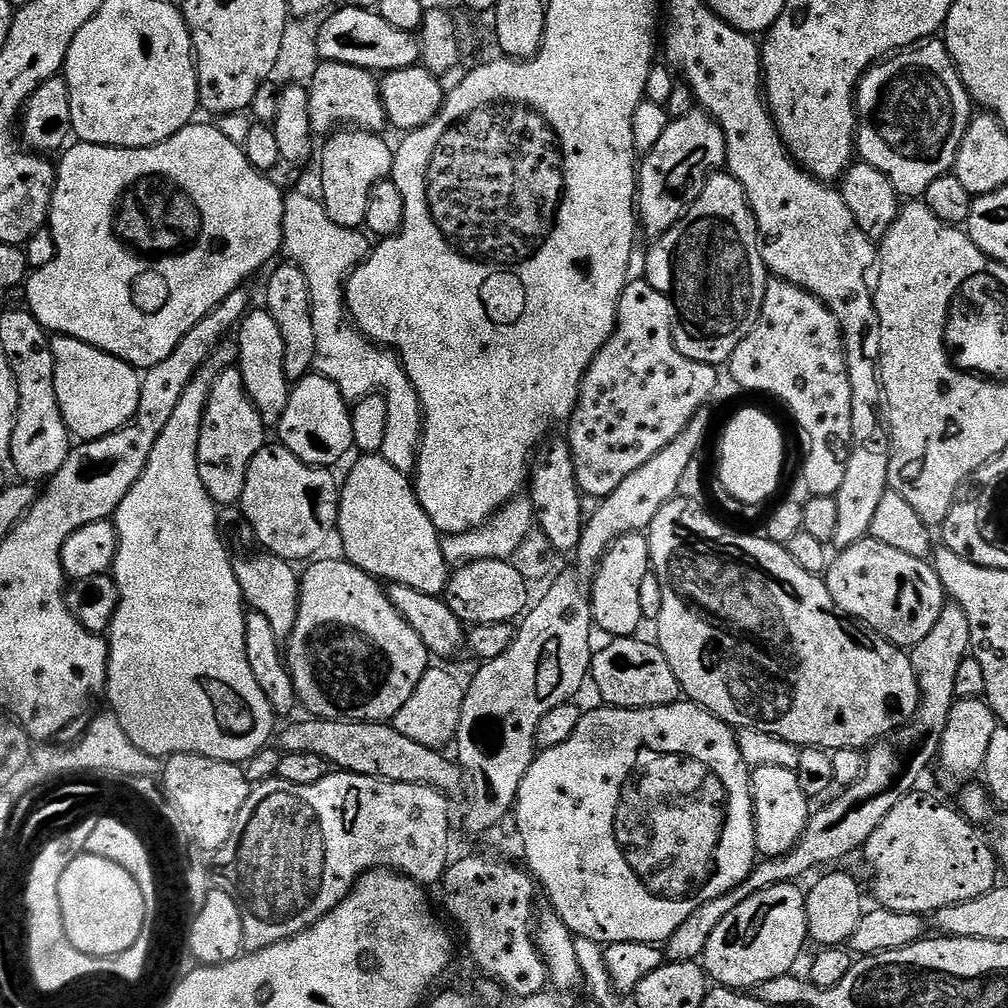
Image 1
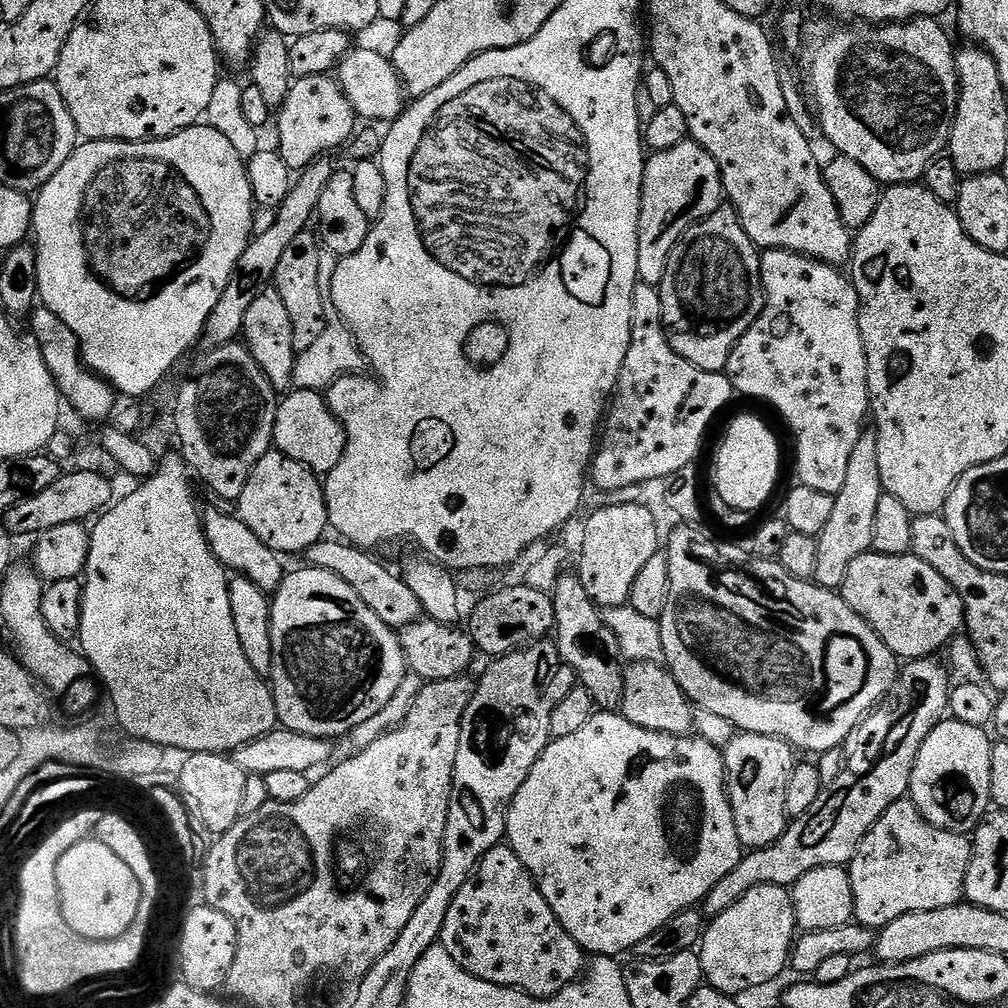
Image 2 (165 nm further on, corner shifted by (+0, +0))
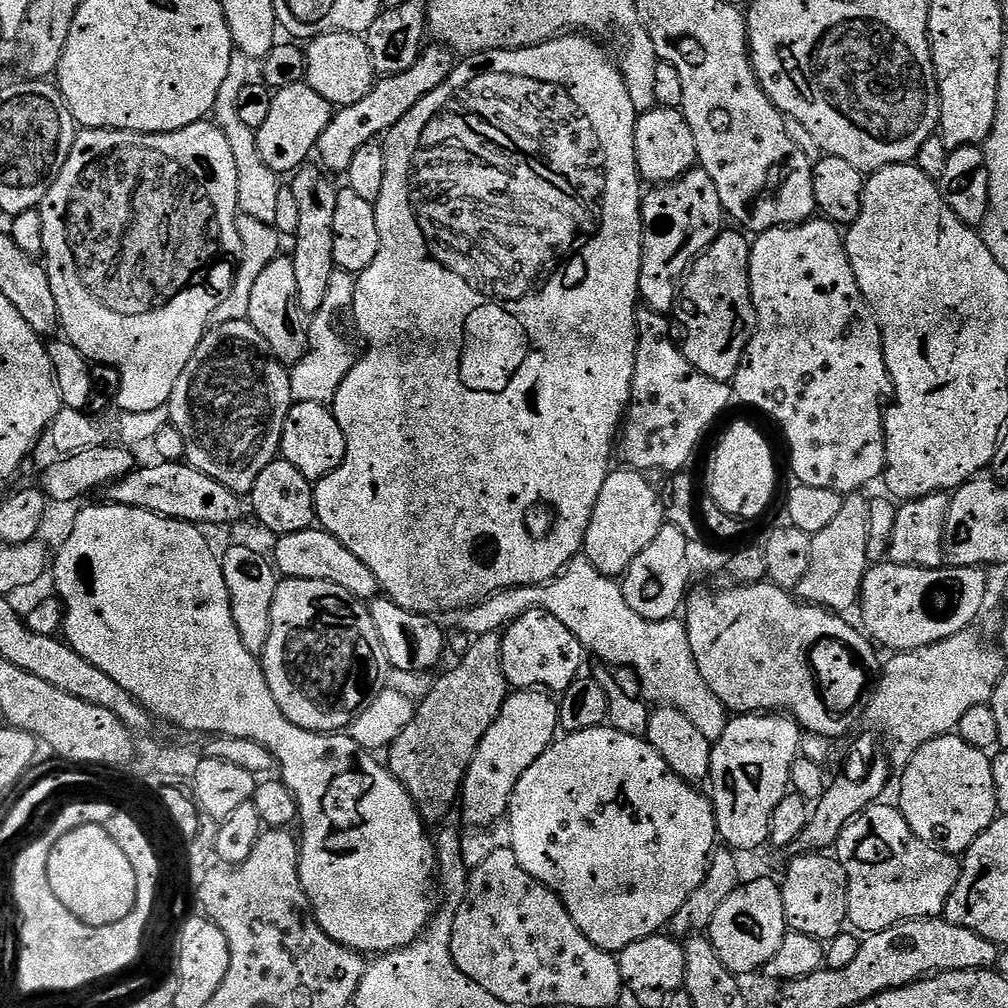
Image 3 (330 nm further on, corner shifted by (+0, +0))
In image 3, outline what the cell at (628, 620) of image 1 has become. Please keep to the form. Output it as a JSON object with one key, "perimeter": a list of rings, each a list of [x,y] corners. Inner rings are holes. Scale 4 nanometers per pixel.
{"perimeter":[[[609,471],[606,482],[602,482],[602,494],[598,494],[582,552],[603,576],[620,578],[630,562],[658,538],[658,530],[664,528],[666,521],[661,493],[649,486],[647,475],[643,471],[616,471]]]}

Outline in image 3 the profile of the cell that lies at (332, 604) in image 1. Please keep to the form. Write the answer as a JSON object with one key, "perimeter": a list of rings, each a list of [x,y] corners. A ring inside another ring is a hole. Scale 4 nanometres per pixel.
{"perimeter":[[[281,579],[274,590],[274,602],[270,610],[270,638],[266,638],[266,650],[262,657],[262,667],[264,670],[264,682],[270,686],[270,694],[272,700],[278,702],[281,716],[288,719],[289,724],[298,726],[304,732],[327,732],[329,734],[339,733],[341,730],[347,729],[348,725],[354,722],[354,718],[358,718],[358,714],[362,714],[362,710],[366,710],[366,706],[370,706],[372,697],[380,691],[384,676],[384,668],[389,667],[386,658],[386,650],[382,650],[382,638],[378,638],[378,630],[374,630],[374,618],[372,617],[369,605],[365,601],[358,600],[354,594],[350,594],[350,590],[342,590],[342,586],[338,586],[334,582],[326,582],[325,580],[289,580]]]}

